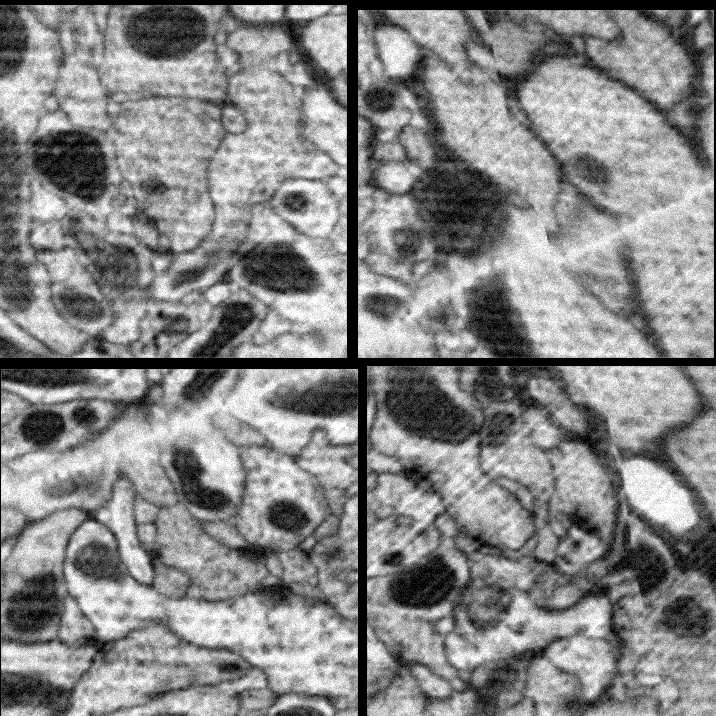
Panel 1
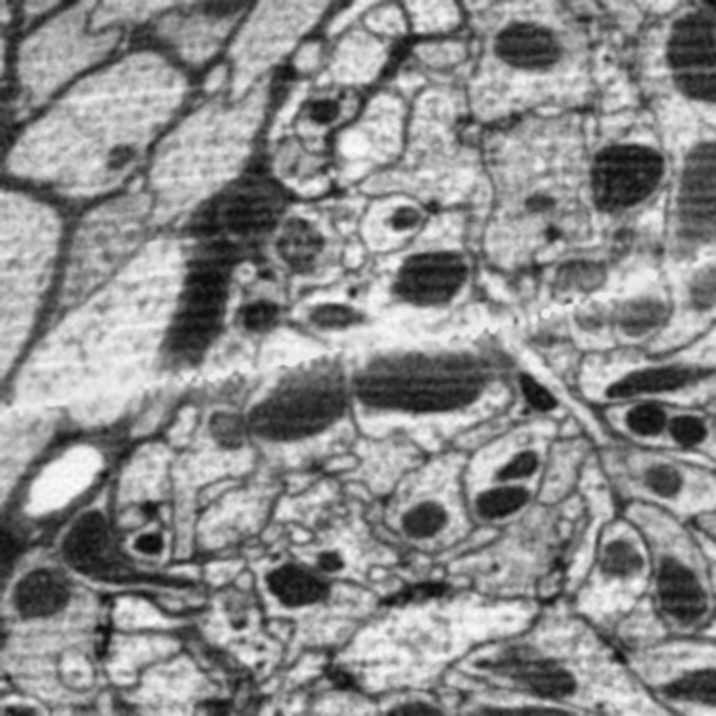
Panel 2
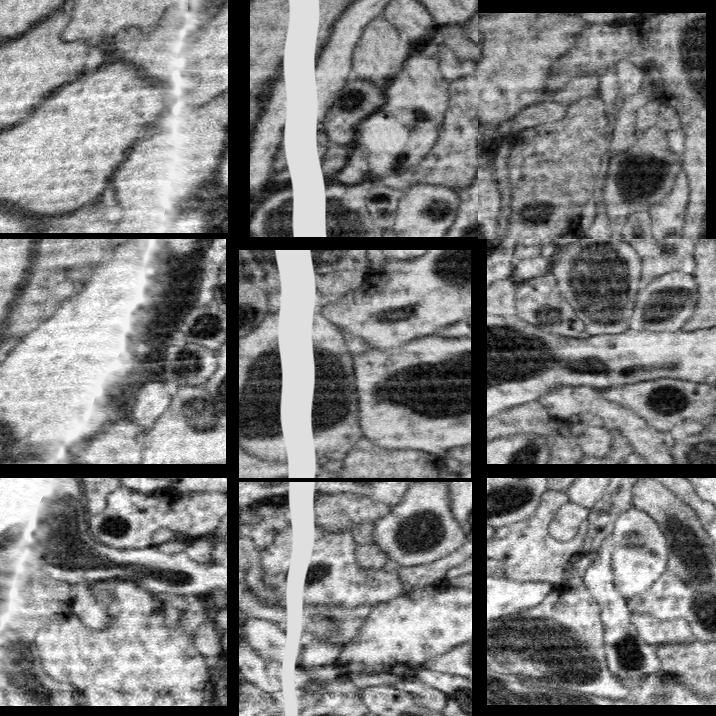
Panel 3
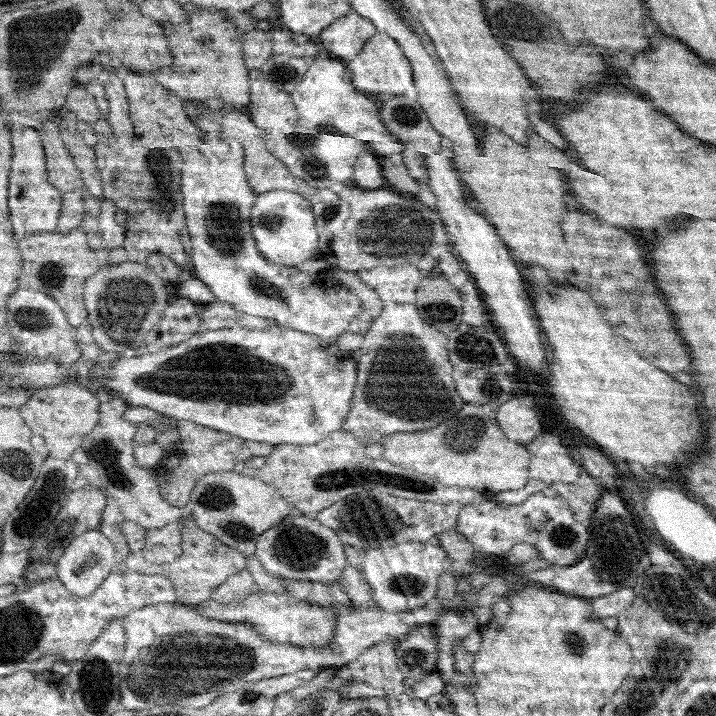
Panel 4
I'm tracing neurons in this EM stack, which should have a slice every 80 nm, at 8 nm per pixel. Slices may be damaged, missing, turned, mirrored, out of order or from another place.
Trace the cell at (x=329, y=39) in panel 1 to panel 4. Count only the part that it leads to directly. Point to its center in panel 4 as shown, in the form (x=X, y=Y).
(x=381, y=69)

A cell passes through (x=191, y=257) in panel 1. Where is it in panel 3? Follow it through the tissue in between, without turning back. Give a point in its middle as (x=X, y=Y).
(x=454, y=162)

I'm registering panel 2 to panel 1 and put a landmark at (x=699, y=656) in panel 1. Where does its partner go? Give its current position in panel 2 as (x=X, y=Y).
(x=31, y=630)

